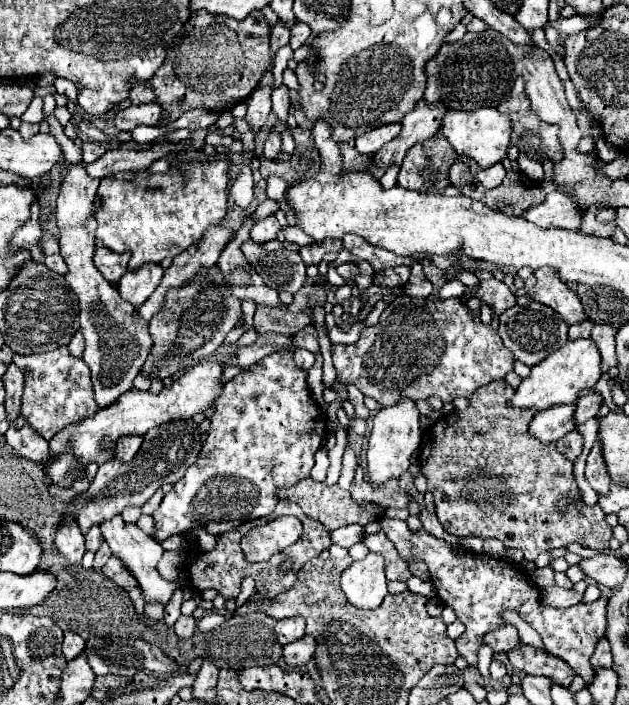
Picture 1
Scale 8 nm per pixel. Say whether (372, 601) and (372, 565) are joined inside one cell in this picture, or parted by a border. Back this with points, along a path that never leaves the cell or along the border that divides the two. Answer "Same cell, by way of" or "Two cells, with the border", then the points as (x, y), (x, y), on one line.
Same cell, by way of (368, 583)

